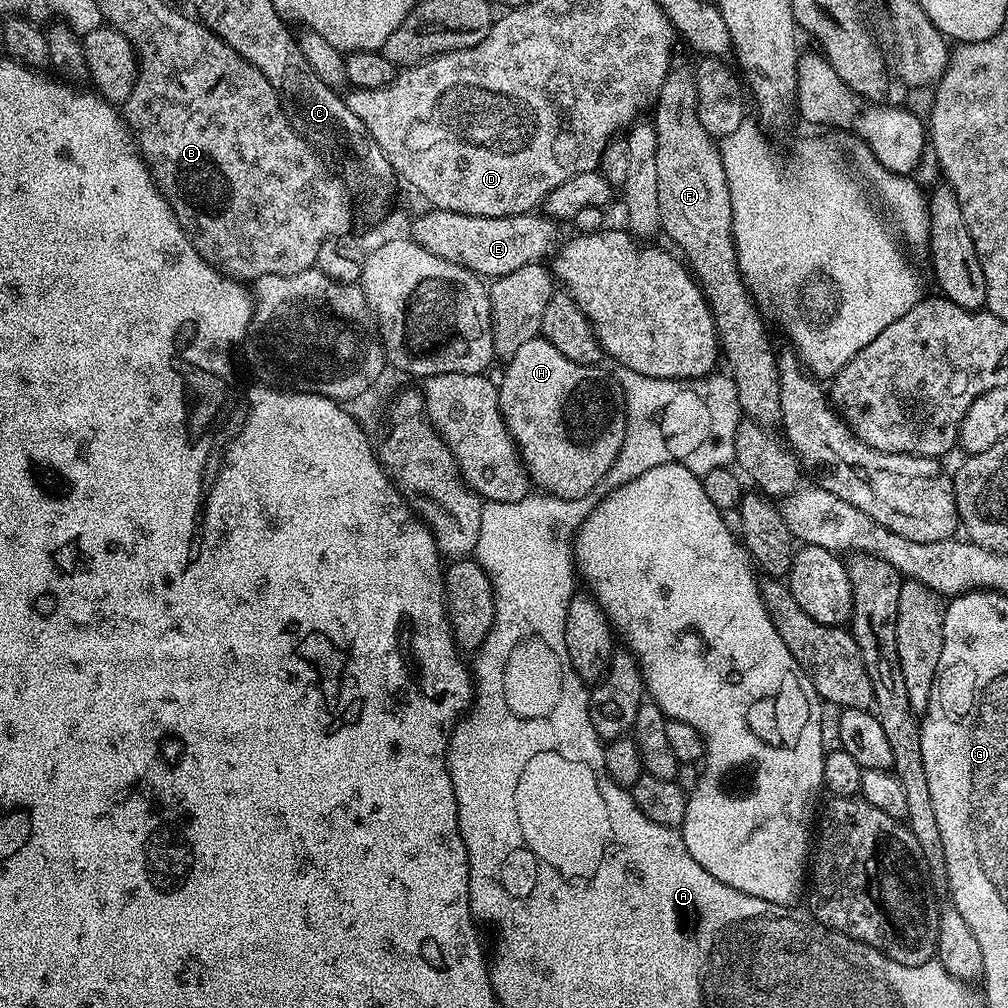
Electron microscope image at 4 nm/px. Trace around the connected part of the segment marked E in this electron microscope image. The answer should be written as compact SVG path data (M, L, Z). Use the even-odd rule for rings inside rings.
M428 210L425 216L413 222L410 236L430 250L430 254L438 254L438 258L461 264L481 278L495 278L514 274L514 270L522 270L522 266L543 261L543 256L547 257L553 249L552 239L556 236L557 225L547 215L536 215L540 214L486 218Z

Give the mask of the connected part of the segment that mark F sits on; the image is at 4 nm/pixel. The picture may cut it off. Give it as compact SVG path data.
M674 70L662 86L662 90L654 105L654 123L656 126L656 161L658 162L658 214L660 215L660 227L663 235L668 235L678 247L684 251L683 259L686 261L687 267L690 269L693 277L700 285L700 291L704 293L708 301L708 309L712 311L712 317L716 323L716 338L718 341L719 351L728 359L727 371L732 377L734 386L738 390L738 402L740 403L741 413L747 419L753 420L755 424L760 424L766 429L771 429L780 424L782 418L782 394L780 393L780 360L776 352L772 349L772 340L768 337L769 325L766 323L765 317L759 308L756 307L756 301L752 295L748 293L748 288L744 285L744 279L740 277L740 267L736 264L736 247L734 246L734 238L732 237L732 203L730 202L730 186L726 182L726 170L722 166L722 158L717 141L710 135L706 134L706 130L702 127L702 122L698 122L698 110L696 109L696 81L691 75L688 76L684 72Z

